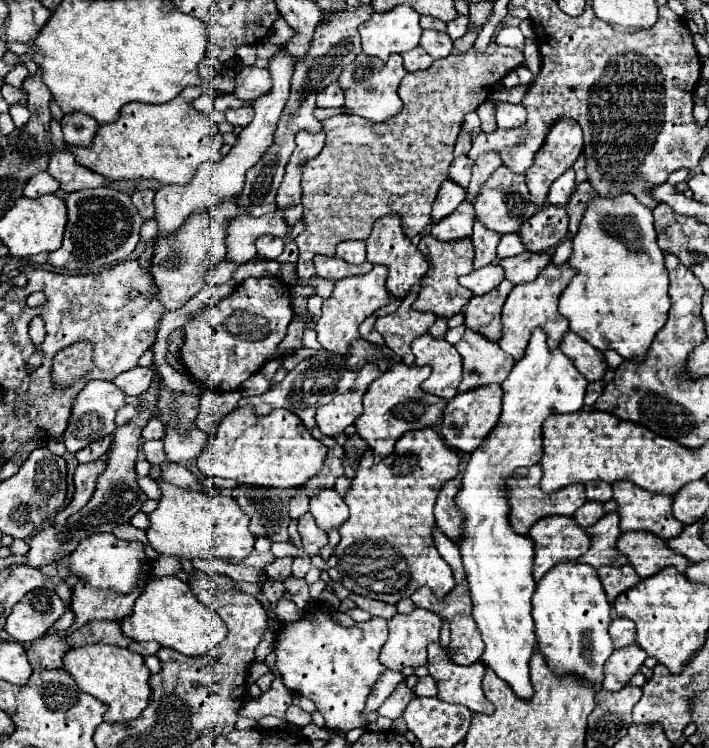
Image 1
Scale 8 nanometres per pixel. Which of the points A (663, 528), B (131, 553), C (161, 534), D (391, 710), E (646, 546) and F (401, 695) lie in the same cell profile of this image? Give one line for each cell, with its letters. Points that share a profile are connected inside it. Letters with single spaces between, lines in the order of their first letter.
A
B
C
D F
E

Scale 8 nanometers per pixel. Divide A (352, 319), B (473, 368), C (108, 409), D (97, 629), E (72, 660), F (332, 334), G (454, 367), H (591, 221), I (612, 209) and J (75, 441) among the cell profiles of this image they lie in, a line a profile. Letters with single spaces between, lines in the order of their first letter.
A F
B
C J
D
E
G
H I

